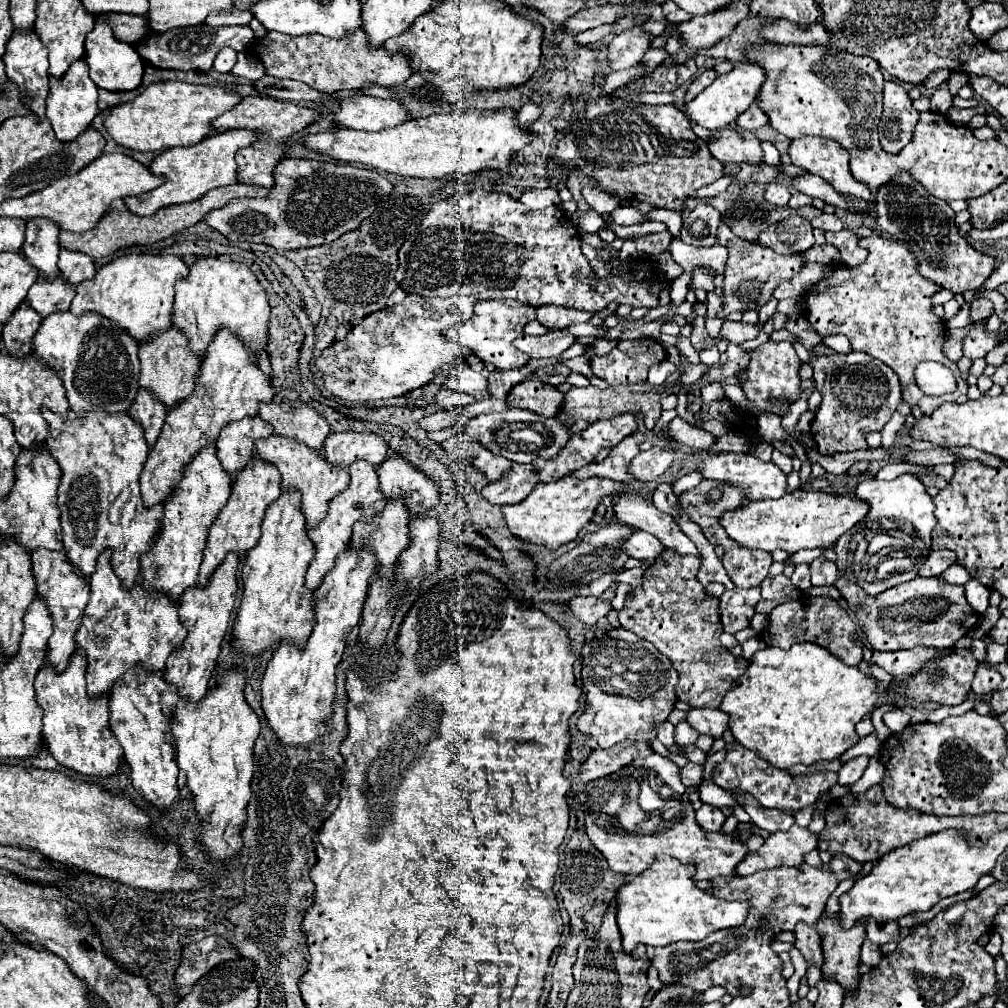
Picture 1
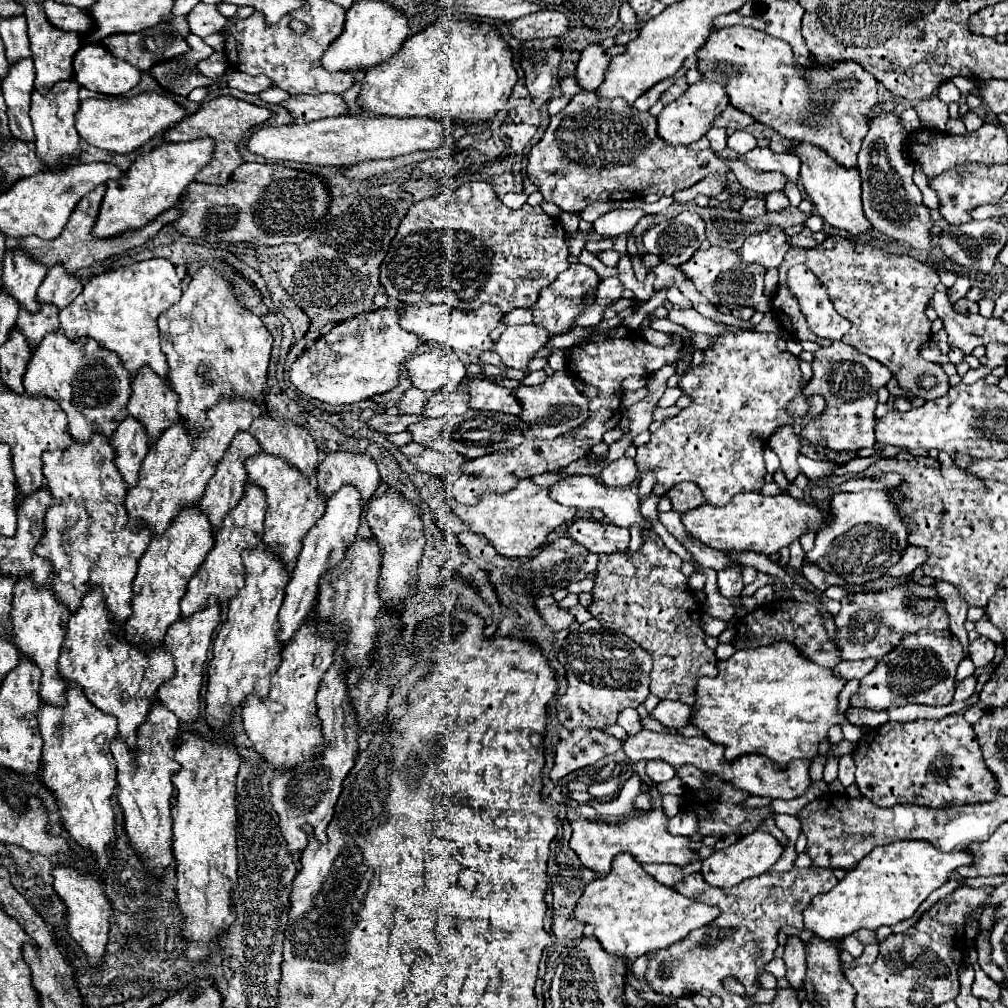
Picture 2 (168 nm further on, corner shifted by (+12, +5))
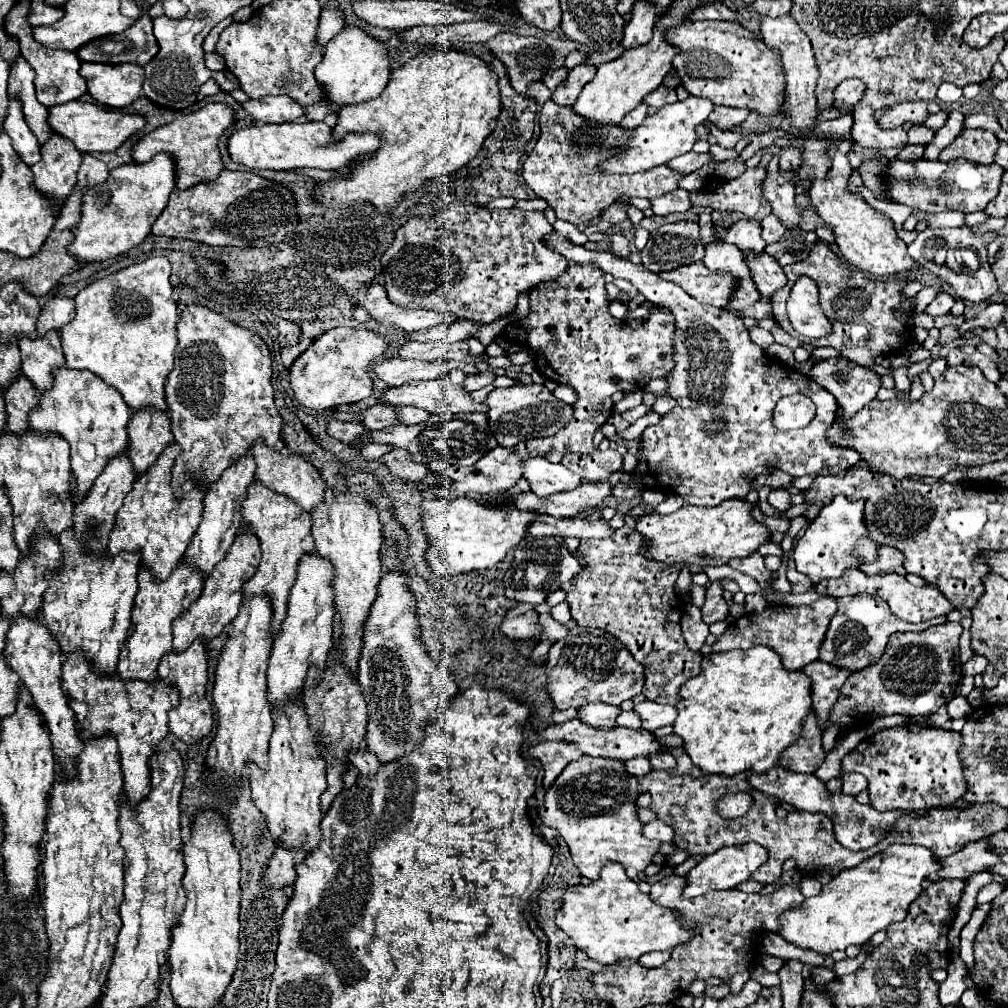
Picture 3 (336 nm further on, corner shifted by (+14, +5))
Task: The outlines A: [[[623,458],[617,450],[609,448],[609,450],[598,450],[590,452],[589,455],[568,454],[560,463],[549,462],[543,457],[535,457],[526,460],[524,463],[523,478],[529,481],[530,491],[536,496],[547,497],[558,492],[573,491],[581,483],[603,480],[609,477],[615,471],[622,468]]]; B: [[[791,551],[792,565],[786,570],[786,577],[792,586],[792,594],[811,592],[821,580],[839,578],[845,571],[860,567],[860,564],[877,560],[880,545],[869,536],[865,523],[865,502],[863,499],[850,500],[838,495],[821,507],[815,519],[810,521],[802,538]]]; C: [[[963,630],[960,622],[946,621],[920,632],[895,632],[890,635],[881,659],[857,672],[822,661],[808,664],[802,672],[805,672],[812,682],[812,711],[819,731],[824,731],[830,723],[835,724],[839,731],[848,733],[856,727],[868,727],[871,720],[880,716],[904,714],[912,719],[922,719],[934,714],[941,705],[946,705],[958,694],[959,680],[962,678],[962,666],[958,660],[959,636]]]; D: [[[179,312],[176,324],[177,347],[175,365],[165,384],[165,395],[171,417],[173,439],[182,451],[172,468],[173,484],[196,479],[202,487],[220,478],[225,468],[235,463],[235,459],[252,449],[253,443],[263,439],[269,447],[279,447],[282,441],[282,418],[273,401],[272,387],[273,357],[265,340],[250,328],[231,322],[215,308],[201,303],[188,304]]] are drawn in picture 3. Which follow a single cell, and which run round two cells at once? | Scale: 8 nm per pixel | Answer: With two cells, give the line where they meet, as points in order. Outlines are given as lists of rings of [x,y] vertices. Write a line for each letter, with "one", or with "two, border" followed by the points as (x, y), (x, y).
A: two, border (559, 463), (571, 469), (582, 482)
B: two, border (791, 565), (801, 573), (804, 573), (813, 585)
C: two, border (852, 672), (840, 688), (838, 697), (832, 705), (829, 713), (829, 723)
D: one

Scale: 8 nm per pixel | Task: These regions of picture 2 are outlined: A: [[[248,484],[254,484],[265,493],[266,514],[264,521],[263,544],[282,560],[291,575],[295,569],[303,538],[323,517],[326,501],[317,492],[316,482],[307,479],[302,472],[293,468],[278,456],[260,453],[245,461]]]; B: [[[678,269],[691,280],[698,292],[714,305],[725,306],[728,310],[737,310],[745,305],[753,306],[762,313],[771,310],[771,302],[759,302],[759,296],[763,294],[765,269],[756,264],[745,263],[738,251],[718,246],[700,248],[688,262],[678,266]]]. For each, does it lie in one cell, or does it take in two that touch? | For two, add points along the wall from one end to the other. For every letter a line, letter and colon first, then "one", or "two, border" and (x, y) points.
A: one
B: one

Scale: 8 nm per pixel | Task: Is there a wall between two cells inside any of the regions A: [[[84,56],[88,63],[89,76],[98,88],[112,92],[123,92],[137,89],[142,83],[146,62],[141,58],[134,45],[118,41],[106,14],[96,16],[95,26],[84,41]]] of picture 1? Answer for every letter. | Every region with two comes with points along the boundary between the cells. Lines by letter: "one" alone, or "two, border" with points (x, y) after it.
A: one

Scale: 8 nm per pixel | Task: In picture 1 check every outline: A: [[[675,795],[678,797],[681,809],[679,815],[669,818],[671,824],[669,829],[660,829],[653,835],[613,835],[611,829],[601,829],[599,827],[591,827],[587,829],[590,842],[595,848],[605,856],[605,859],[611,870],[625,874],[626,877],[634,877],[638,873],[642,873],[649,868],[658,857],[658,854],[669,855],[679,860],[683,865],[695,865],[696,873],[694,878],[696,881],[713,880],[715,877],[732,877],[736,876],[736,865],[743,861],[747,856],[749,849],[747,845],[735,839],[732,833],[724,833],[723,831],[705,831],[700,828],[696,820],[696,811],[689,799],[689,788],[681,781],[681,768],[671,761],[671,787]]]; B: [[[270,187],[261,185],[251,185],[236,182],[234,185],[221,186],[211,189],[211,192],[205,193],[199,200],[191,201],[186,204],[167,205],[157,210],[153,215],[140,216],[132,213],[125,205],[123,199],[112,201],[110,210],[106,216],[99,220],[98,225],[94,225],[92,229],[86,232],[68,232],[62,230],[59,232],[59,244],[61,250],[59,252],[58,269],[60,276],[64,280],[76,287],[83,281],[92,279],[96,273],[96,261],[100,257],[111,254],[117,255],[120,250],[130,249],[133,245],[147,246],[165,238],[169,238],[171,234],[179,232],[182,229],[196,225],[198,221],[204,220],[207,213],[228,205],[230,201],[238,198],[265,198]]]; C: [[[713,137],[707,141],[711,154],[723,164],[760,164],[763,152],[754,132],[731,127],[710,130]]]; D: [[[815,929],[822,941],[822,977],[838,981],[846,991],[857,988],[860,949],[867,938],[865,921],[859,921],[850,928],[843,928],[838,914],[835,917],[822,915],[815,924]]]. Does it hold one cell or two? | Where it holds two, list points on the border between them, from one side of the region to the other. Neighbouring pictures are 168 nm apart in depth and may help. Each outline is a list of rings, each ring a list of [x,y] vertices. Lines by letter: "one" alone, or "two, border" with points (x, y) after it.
A: one
B: two, border (62, 248), (84, 251), (94, 260)
C: one
D: one

